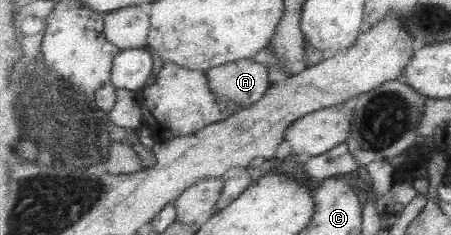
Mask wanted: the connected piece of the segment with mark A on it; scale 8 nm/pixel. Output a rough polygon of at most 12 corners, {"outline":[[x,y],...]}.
{"outline":[[252,58],[206,72],[218,103],[260,102],[270,69]]}

